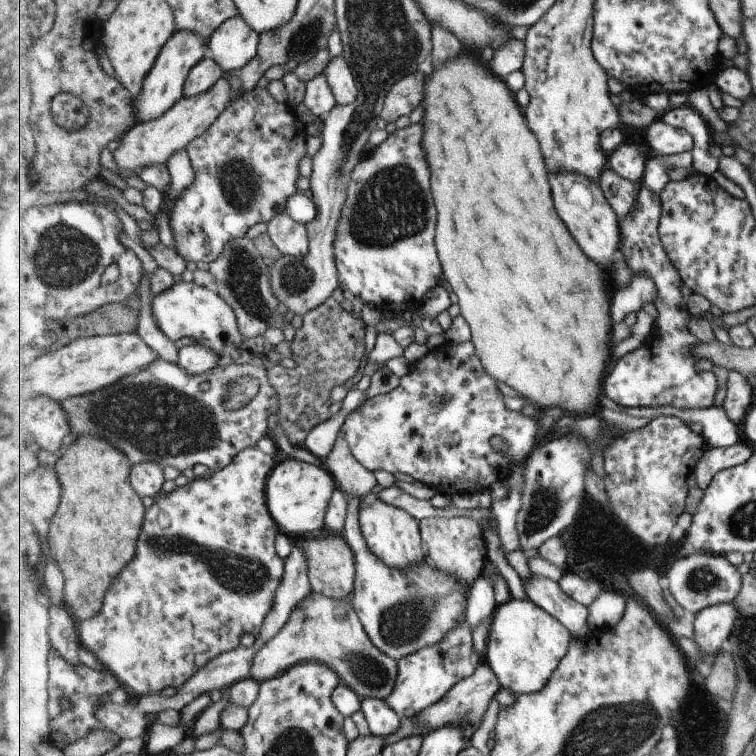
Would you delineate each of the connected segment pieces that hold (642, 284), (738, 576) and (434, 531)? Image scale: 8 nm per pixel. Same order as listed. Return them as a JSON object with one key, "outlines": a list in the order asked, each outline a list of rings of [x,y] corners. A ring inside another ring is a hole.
{"outlines":[[[[632,274],[625,288],[615,290],[613,298],[613,322],[623,322],[631,312],[639,312],[648,304],[654,304],[657,286],[647,274]]],[[[689,554],[687,558],[675,562],[664,582],[688,616],[696,616],[704,608],[719,603],[732,602],[741,594],[743,574],[735,564],[731,564],[727,555]]],[[[441,516],[420,520],[422,542],[427,554],[427,564],[435,570],[441,570],[449,576],[455,576],[459,582],[473,586],[481,577],[487,564],[489,549],[483,527],[477,520],[463,517],[443,518]]]]}

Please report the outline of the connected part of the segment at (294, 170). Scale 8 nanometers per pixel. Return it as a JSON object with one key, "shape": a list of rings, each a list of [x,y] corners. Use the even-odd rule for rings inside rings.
{"shape":[[[255,87],[251,92],[245,92],[235,97],[228,106],[228,109],[215,121],[215,124],[213,124],[207,132],[201,134],[199,138],[195,138],[195,140],[189,144],[188,152],[193,170],[195,170],[195,182],[193,182],[187,190],[183,190],[181,196],[175,201],[170,224],[175,242],[175,251],[185,262],[207,262],[207,264],[215,262],[215,260],[224,253],[225,246],[232,240],[245,236],[251,226],[255,226],[255,224],[259,222],[269,224],[273,218],[288,214],[287,202],[289,202],[289,198],[300,192],[299,188],[297,188],[297,180],[299,180],[299,156],[301,156],[301,160],[307,156],[307,146],[305,146],[307,143],[307,134],[305,132],[307,125],[302,121],[297,122],[298,116],[295,116],[295,114],[297,114],[295,110],[293,110],[293,112],[289,110],[289,103],[279,102],[271,92],[269,92],[268,88]],[[279,206],[281,207],[281,211],[275,212],[275,208]]]}

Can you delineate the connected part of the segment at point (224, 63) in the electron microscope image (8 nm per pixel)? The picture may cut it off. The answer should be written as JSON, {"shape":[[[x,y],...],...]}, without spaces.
{"shape":[[[239,16],[224,22],[209,39],[209,56],[219,62],[224,72],[239,72],[255,56],[260,45],[260,34]]]}

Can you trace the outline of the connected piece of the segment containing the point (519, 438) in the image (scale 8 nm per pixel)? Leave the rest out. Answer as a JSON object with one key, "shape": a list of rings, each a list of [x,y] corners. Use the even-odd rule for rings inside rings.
{"shape":[[[472,340],[463,344],[447,342],[441,348],[428,351],[415,366],[400,379],[400,385],[393,392],[365,400],[365,406],[357,407],[347,416],[342,432],[363,466],[373,471],[384,469],[390,473],[409,474],[438,493],[451,496],[457,492],[489,490],[497,480],[508,478],[513,460],[523,464],[535,450],[539,419],[505,406],[497,379],[485,370]],[[503,441],[507,444],[507,452],[497,452],[496,442]]]}

